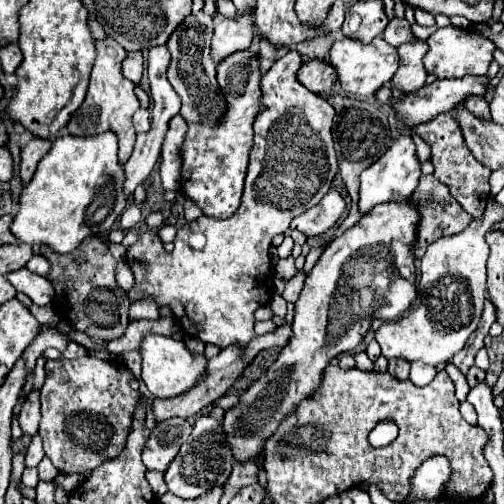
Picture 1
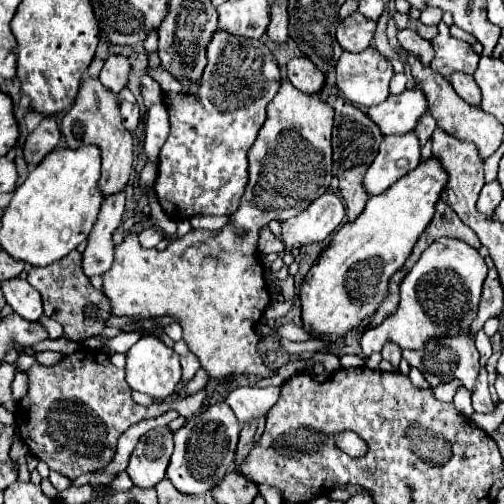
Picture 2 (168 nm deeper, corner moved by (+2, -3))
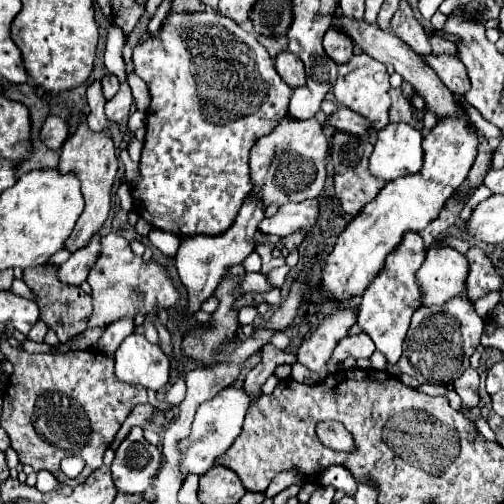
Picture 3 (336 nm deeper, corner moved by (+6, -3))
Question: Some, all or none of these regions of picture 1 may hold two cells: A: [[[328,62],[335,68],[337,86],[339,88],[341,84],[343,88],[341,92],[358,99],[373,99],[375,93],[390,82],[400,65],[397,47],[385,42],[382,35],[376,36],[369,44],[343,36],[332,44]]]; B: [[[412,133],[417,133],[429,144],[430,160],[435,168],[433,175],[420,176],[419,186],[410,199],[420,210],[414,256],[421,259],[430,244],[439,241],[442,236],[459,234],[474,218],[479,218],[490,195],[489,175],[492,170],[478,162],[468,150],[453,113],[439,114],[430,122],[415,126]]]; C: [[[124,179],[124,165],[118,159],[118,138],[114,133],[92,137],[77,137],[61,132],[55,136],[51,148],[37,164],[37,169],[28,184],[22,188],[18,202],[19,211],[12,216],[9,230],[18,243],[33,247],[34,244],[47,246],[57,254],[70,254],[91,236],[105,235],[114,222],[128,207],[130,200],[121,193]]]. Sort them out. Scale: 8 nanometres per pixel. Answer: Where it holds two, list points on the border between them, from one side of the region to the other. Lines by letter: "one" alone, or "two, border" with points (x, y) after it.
A: one
B: two, border (432, 175), (446, 187), (450, 195), (473, 218)
C: one

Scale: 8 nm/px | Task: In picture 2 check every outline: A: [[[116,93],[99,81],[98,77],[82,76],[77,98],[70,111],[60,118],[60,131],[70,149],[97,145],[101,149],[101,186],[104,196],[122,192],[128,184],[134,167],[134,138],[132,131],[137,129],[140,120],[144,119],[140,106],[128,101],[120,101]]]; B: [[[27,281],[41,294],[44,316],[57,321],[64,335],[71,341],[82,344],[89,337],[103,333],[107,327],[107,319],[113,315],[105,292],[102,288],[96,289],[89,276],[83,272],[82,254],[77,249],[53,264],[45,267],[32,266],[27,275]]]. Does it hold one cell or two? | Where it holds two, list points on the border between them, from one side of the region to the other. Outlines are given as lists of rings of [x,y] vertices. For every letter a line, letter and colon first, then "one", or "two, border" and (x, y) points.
A: two, border (120, 101), (121, 123), (130, 132)
B: one

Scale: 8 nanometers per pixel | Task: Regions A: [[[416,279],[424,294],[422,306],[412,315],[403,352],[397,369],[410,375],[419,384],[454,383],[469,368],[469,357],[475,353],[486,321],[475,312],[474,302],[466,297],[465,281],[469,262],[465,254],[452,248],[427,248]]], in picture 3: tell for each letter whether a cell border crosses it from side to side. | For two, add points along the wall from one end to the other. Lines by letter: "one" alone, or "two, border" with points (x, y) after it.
A: two, border (465, 296), (453, 296), (439, 306), (422, 306)

